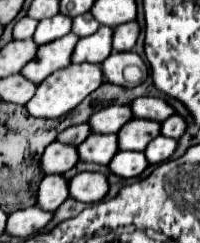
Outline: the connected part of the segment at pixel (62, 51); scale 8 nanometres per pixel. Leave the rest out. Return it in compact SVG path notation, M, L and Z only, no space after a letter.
M69 33L67 37L61 37L61 41L51 41L47 45L39 45L39 53L35 59L31 59L23 69L21 75L35 85L41 83L45 77L49 77L53 71L63 69L71 63L71 53L75 43L79 41L77 35Z

